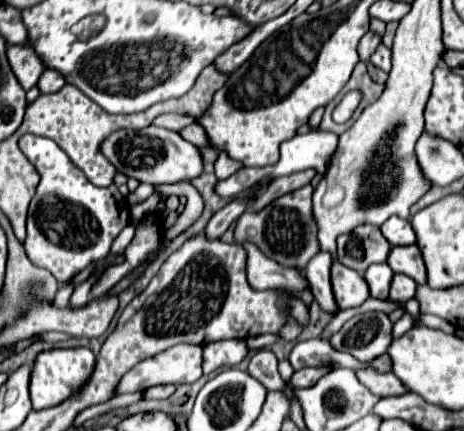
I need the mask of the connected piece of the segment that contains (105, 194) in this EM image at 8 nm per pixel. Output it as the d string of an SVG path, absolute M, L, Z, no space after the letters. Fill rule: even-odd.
M26 134L18 144L40 174L40 184L28 210L28 236L24 242L26 254L32 264L52 272L60 284L68 282L92 262L110 254L112 242L130 224L128 202L120 196L116 184L106 188L94 186L50 138Z

